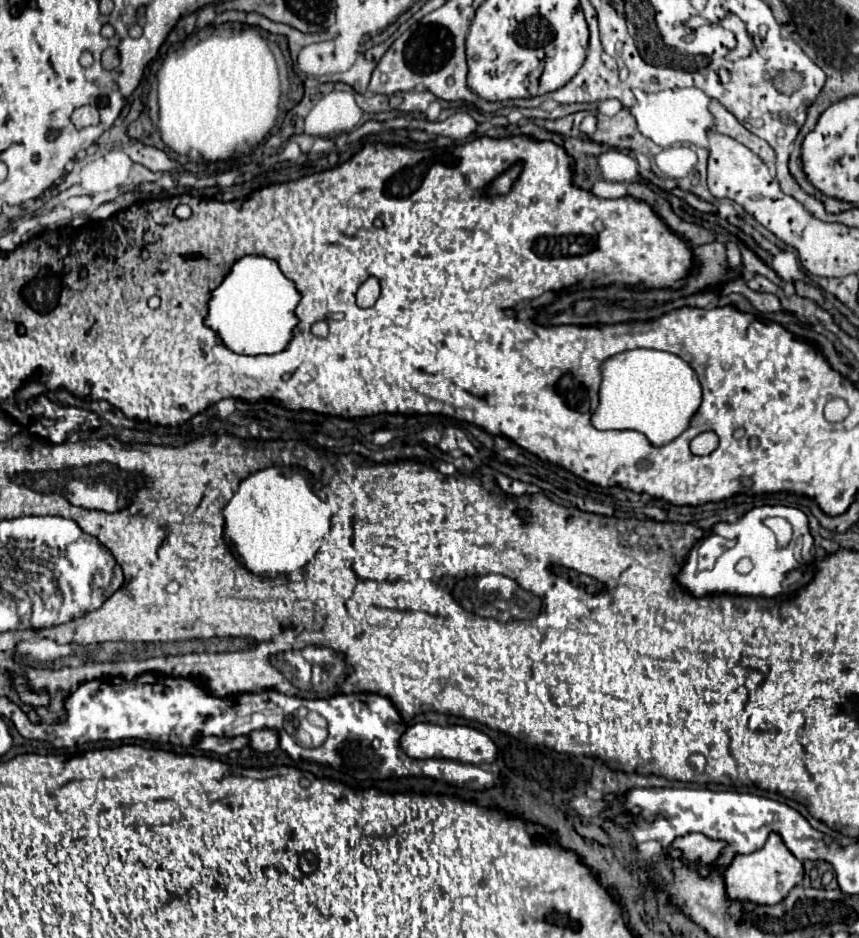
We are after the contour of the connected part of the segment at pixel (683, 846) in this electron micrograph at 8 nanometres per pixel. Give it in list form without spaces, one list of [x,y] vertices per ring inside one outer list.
[[[686,834],[678,840],[674,840],[674,844],[672,844],[672,848],[678,848],[682,852],[682,858],[692,858],[698,864],[714,862],[722,846],[724,846],[722,842],[710,840],[702,834]]]

